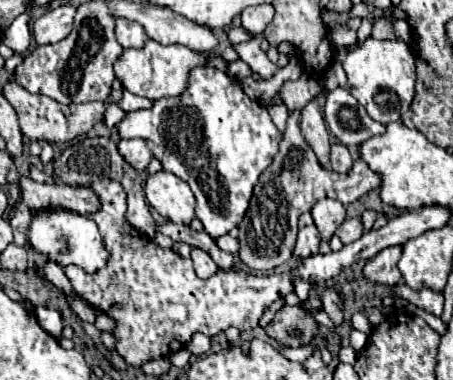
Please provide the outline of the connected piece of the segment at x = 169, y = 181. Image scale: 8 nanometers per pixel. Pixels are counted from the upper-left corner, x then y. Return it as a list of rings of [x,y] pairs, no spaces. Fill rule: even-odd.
[[[156,172],[148,176],[144,194],[148,204],[166,220],[174,224],[190,224],[194,220],[196,198],[190,186],[174,174]]]

